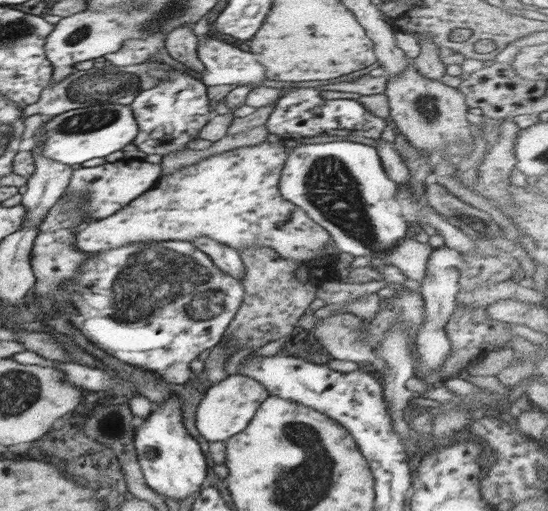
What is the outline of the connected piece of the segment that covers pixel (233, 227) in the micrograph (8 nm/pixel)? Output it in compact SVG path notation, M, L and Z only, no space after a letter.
M266 140L257 145L244 146L231 152L205 158L197 164L163 175L159 178L161 186L157 180L153 188L138 196L137 200L128 202L121 210L80 228L75 232L74 245L80 251L93 254L127 246L133 242L157 243L177 240L193 243L199 237L207 237L234 248L240 254L245 251L245 248L252 248L252 246L272 248L282 258L296 260L301 264L307 264L318 273L331 275L334 271L335 258L322 253L322 246L326 246L332 238L329 232L313 222L305 210L285 200L280 193L278 186L287 157L289 157L289 148L281 142L270 143Z

